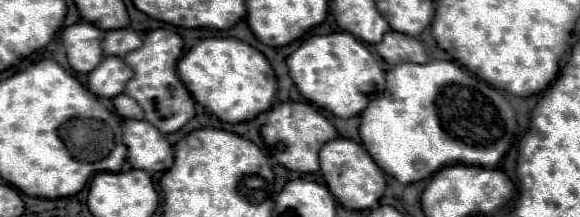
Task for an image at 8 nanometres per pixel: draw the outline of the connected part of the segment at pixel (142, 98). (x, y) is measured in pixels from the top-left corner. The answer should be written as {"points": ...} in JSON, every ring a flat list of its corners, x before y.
{"points":[[154,29,146,33,144,45,134,53,128,53,124,61,134,69,134,77,126,83,126,93,138,101,144,109,146,121,154,125,160,133,174,133,182,129,194,117,194,99,188,89,178,81,176,63,182,55,184,41,178,33,170,29]]}

